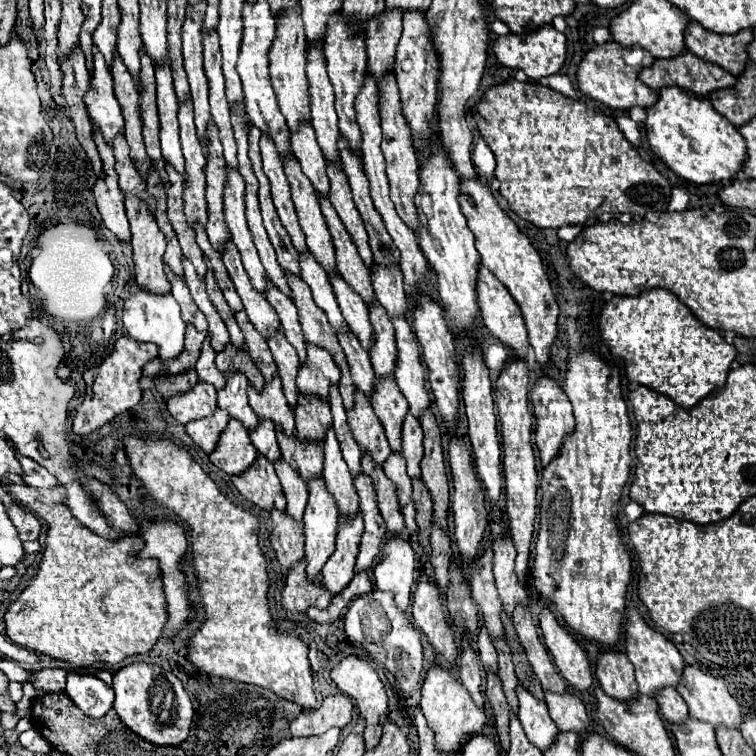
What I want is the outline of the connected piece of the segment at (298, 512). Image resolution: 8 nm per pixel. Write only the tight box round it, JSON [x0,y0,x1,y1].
[275,459,307,521]

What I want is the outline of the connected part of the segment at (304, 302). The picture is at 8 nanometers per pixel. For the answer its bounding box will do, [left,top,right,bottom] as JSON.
[285,273,355,411]

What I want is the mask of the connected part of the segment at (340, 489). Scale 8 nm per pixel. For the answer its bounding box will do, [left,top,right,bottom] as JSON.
[323,429,359,515]

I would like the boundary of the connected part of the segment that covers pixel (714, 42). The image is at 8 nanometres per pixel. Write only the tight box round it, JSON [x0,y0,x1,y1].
[685,21,753,77]

